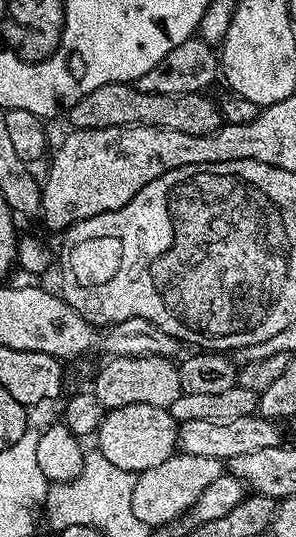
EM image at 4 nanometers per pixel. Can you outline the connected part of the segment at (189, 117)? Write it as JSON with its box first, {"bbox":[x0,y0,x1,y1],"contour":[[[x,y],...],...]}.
{"bbox":[65,83,225,135],"contour":[[[110,83],[101,85],[101,89],[93,89],[93,93],[85,93],[81,101],[77,101],[65,112],[65,119],[71,122],[70,126],[76,131],[81,129],[105,129],[106,127],[156,127],[157,129],[173,129],[177,133],[193,133],[194,135],[208,135],[219,130],[225,122],[225,118],[219,109],[215,99],[210,99],[210,94],[185,93],[174,95],[173,93],[141,93],[130,83]]]}

